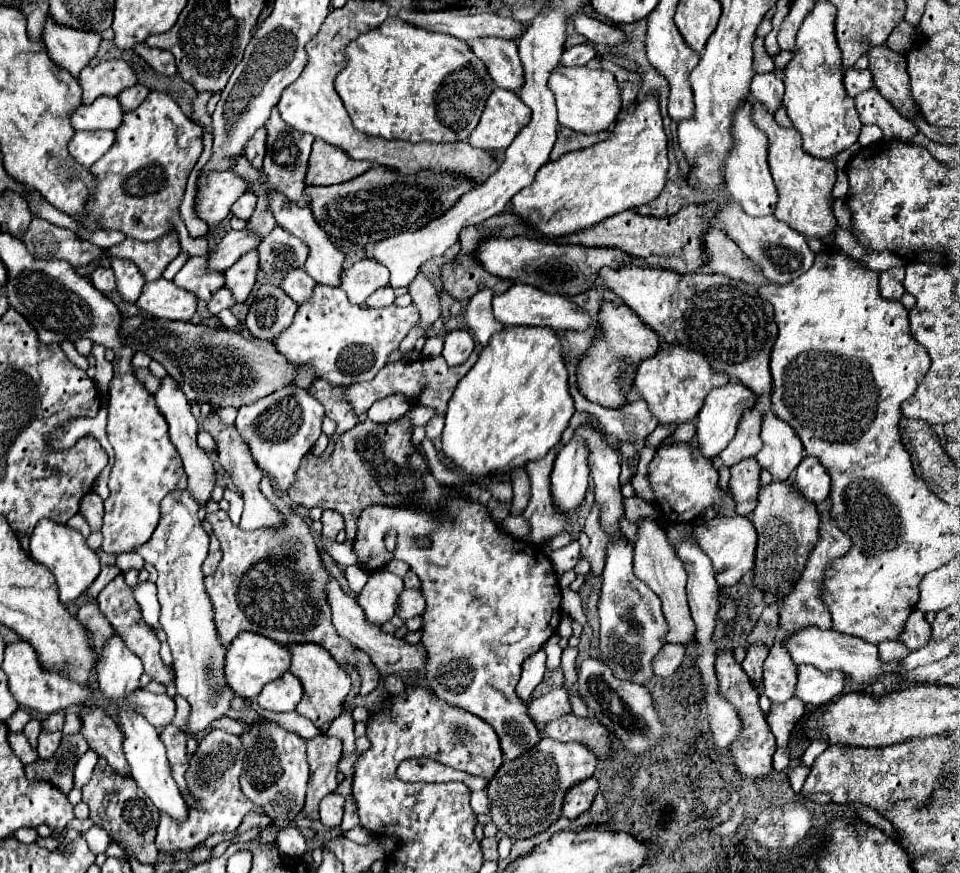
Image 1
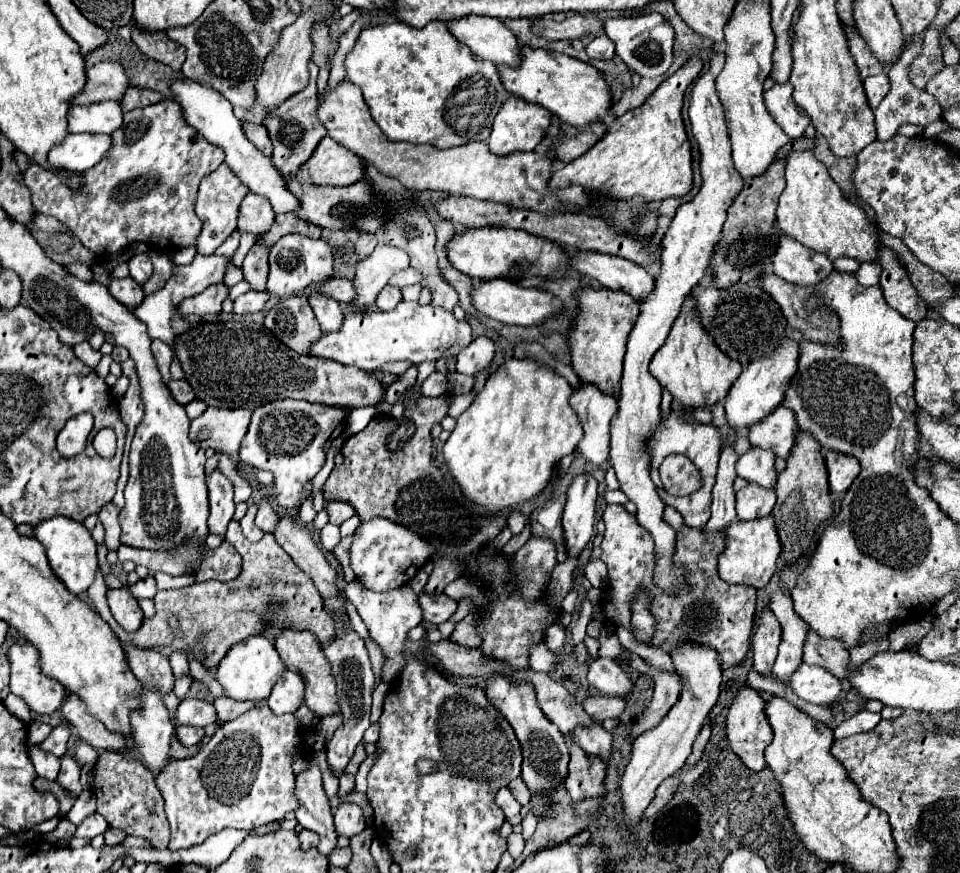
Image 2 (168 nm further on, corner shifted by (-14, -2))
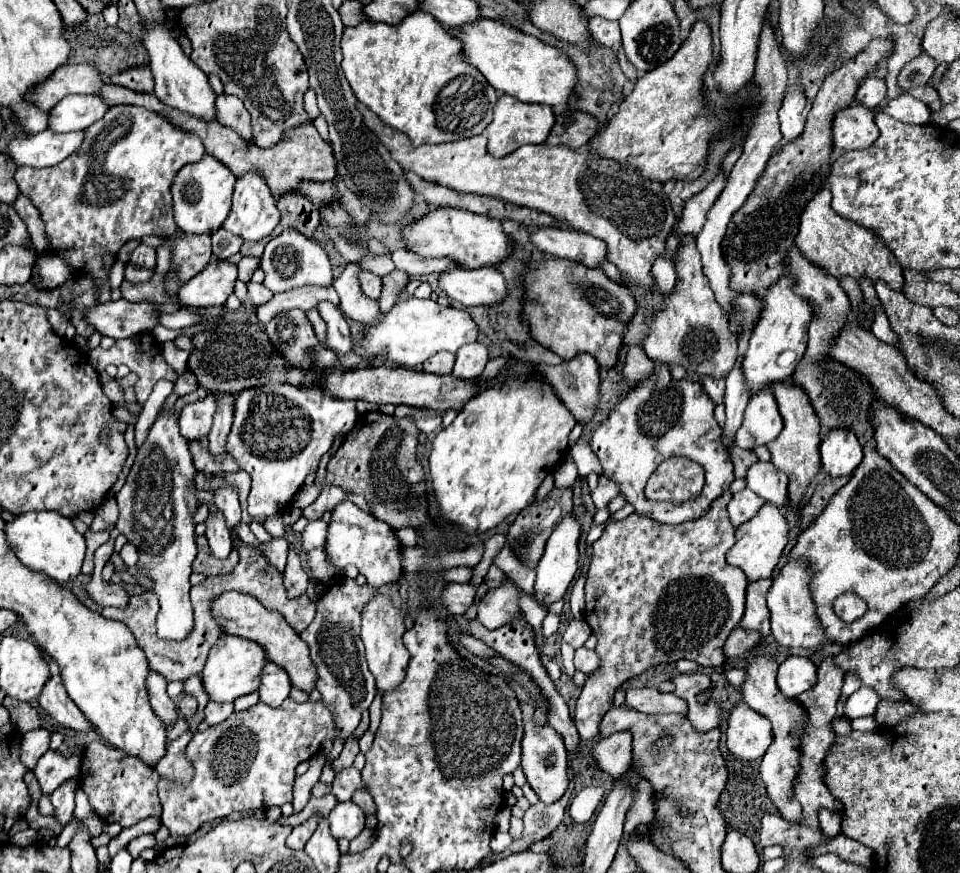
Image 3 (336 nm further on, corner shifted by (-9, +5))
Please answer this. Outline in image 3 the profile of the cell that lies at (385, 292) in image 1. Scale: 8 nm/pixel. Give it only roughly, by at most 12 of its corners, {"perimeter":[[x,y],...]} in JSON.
{"perimeter":[[371,271],[359,273],[361,289],[367,297],[379,299],[381,277]]}

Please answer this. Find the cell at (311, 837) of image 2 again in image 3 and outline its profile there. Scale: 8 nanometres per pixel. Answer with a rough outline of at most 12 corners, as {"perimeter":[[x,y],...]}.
{"perimeter":[[315,817],[297,825],[287,837],[289,849],[303,849],[317,829]]}

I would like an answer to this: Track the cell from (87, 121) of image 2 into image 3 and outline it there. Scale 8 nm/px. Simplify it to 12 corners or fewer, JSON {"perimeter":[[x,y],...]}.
{"perimeter":[[67,95],[49,111],[55,133],[83,131],[107,113],[99,95]]}

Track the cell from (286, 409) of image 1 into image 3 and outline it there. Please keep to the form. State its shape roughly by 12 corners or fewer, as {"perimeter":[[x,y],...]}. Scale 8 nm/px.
{"perimeter":[[263,383],[235,397],[225,453],[249,515],[295,499],[355,401]]}

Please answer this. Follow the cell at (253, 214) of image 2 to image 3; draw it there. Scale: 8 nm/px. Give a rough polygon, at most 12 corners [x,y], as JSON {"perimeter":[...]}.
{"perimeter":[[263,173],[237,177],[221,227],[259,241],[281,213]]}

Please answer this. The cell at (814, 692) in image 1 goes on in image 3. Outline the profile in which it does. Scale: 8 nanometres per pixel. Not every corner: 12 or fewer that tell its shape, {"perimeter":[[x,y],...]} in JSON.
{"perimeter":[[789,655],[777,671],[777,687],[789,699],[811,689],[817,667]]}

